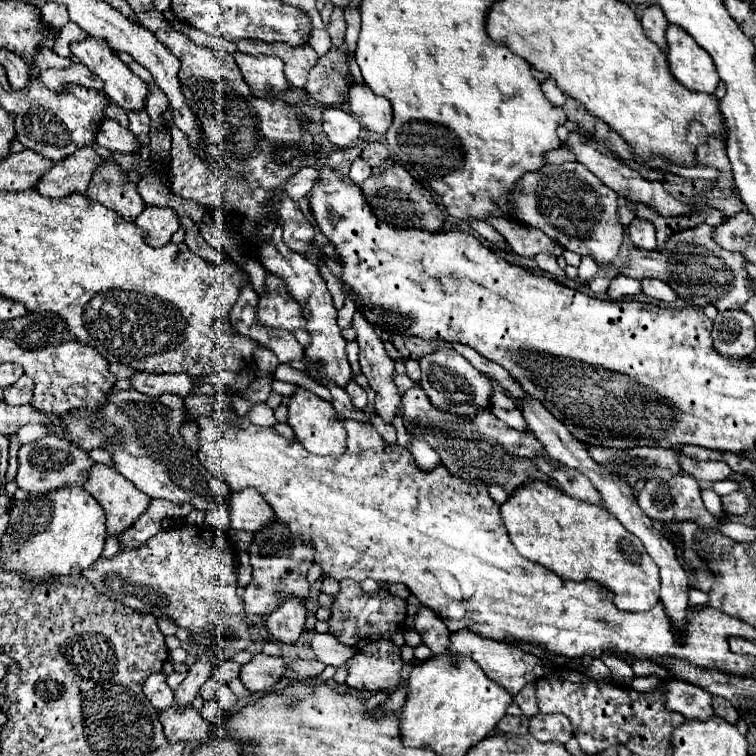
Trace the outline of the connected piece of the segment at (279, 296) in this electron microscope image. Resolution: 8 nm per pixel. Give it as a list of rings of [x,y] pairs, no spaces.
[[[267,272],[265,290],[259,296],[257,318],[267,328],[277,330],[305,330],[307,320],[303,320],[303,308],[291,300],[287,286],[275,274]]]

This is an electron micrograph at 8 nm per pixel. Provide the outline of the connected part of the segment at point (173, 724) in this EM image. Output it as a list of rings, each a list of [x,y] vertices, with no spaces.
[[[167,708],[161,712],[159,716],[163,728],[165,728],[165,736],[169,742],[203,742],[207,740],[209,734],[209,722],[205,722],[201,718],[201,714],[197,710],[189,708]]]

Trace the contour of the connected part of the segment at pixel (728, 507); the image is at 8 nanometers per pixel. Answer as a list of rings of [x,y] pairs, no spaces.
[[[737,490],[733,494],[721,496],[725,514],[745,514],[749,510],[749,496],[745,490]]]

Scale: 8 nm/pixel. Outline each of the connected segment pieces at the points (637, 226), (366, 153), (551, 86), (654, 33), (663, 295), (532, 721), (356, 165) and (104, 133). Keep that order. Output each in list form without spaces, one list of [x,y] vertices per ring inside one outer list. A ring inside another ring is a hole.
[[[635,218],[631,224],[629,224],[629,238],[631,242],[641,248],[641,250],[655,250],[657,248],[657,242],[655,242],[655,228],[651,226],[651,222],[645,222],[645,220],[639,220]]]
[[[369,142],[365,148],[363,148],[363,156],[361,156],[371,168],[375,166],[381,166],[385,162],[385,158],[389,158],[389,150],[385,144],[381,142]]]
[[[543,82],[541,84],[541,90],[543,90],[543,94],[545,94],[545,98],[551,102],[551,104],[555,104],[555,106],[561,106],[563,102],[565,102],[565,94],[555,86],[555,82]]]
[[[651,4],[643,10],[641,14],[641,24],[643,24],[643,30],[645,30],[645,36],[655,42],[661,50],[667,48],[665,44],[665,28],[667,28],[667,20],[663,16],[663,10],[657,6],[657,4]]]
[[[645,278],[645,280],[643,280],[643,292],[645,292],[647,296],[651,296],[651,298],[661,300],[661,302],[673,302],[673,300],[677,300],[675,290],[669,288],[667,282],[655,280],[655,278]]]
[[[537,714],[529,718],[529,732],[541,742],[565,744],[573,736],[571,722],[559,714]]]
[[[357,158],[357,160],[353,162],[351,170],[349,170],[349,178],[351,178],[355,184],[361,184],[361,182],[365,182],[369,176],[371,176],[371,168],[369,168],[361,158]]]
[[[103,118],[99,124],[99,132],[97,132],[97,144],[101,144],[103,148],[111,150],[111,152],[125,152],[125,154],[133,154],[137,150],[137,138],[133,136],[131,130],[123,128],[117,120],[113,118]]]

